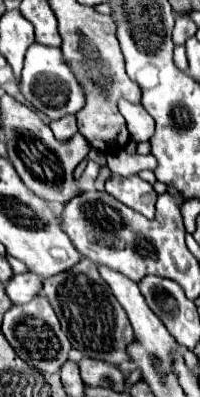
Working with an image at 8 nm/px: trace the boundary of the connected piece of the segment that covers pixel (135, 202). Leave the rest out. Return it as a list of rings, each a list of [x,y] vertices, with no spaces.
[[[113,175],[105,183],[105,191],[125,203],[127,207],[139,211],[141,215],[153,219],[155,215],[155,203],[157,203],[157,193],[151,183],[143,181],[139,175]]]

